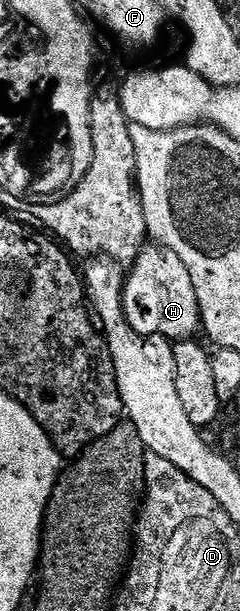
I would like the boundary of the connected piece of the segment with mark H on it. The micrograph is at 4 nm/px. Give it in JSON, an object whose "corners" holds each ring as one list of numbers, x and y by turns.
{"corners":[[162,246,144,247,132,263,124,281,123,312,130,328,137,333,142,336,163,336,172,342,196,335,202,323,189,270,181,258,173,254,173,250]]}

